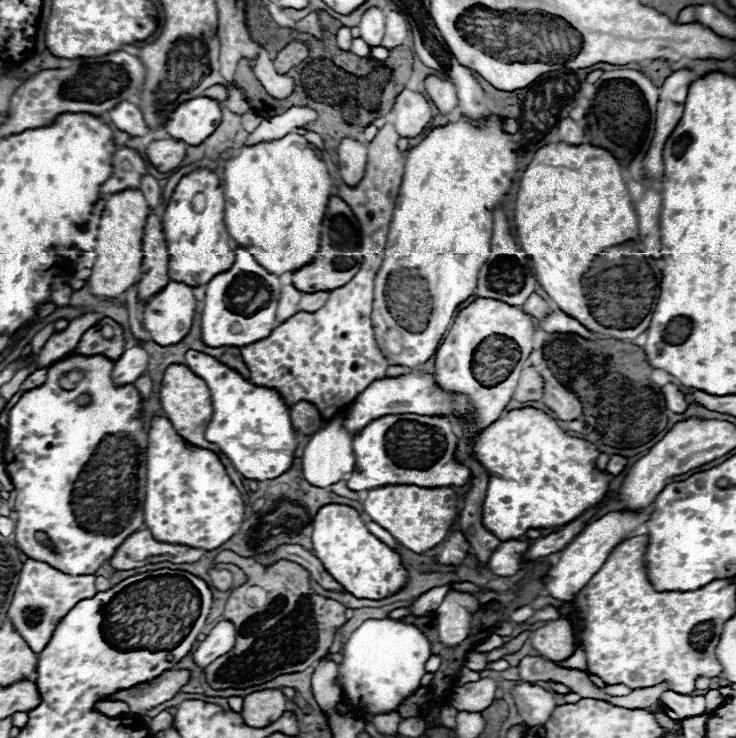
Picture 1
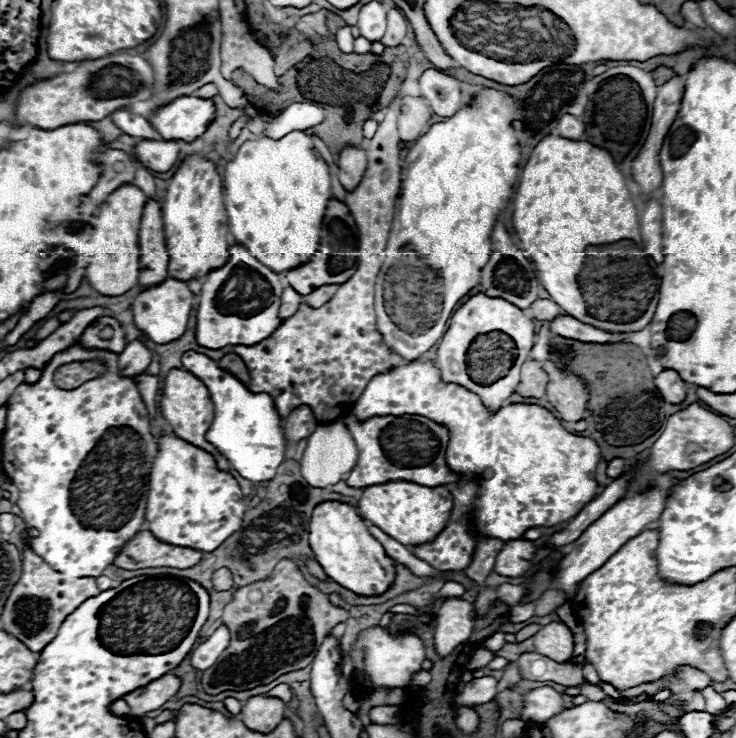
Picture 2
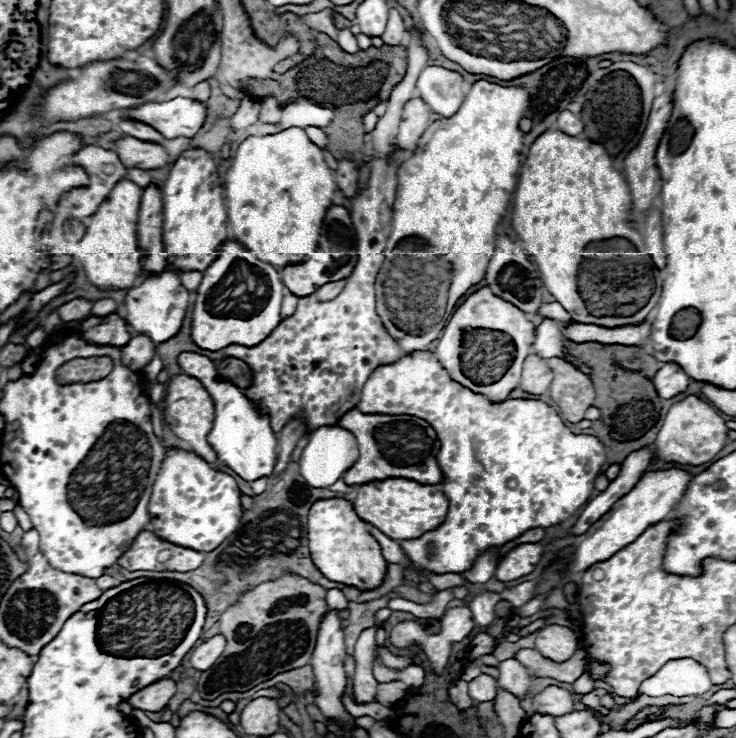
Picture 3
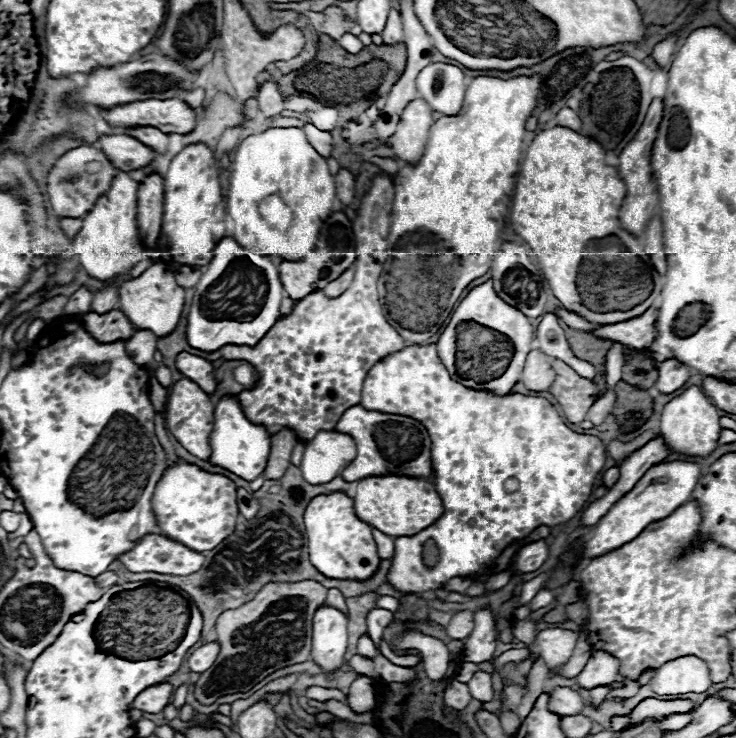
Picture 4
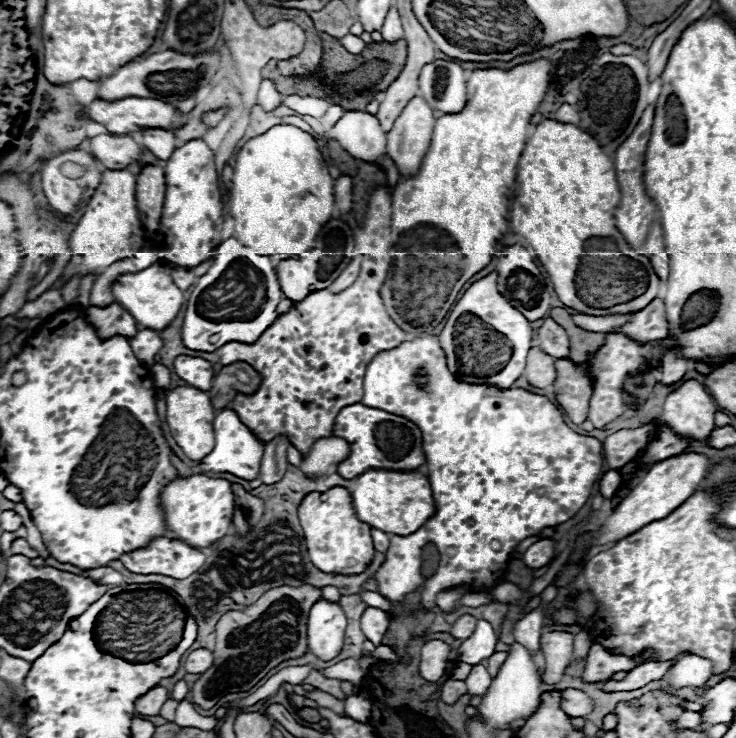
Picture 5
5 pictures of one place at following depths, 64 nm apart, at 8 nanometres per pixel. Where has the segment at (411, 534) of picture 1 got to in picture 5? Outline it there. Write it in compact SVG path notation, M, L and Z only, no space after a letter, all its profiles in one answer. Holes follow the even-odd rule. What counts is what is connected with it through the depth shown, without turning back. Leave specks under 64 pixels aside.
M370 470L356 478L356 490L352 492L352 504L356 516L386 534L408 536L426 524L436 512L432 486L424 470L394 472L394 470Z

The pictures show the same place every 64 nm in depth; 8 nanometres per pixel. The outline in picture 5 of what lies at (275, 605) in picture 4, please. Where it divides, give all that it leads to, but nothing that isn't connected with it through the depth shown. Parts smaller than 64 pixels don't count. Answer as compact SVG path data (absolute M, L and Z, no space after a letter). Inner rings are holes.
M302 584L298 588L292 586L278 586L270 588L256 600L256 604L244 610L226 612L216 624L216 648L214 648L214 664L206 672L200 674L196 684L192 686L192 698L202 708L212 708L222 696L232 692L246 692L254 684L258 684L272 668L282 664L284 660L300 658L308 650L308 612L316 600L322 600L322 590L312 584Z

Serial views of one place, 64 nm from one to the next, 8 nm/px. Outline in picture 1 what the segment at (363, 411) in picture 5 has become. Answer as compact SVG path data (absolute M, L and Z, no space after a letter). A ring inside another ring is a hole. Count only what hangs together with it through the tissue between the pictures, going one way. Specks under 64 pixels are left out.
M388 414L372 420L360 434L356 434L352 446L356 454L356 470L346 482L354 492L394 484L414 484L420 488L464 486L472 478L470 468L456 460L458 436L454 424L446 416Z

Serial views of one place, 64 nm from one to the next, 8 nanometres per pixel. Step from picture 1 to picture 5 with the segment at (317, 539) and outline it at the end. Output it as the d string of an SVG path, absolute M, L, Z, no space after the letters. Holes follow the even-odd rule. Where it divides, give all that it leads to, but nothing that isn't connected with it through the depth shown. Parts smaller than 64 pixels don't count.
M336 486L326 492L308 494L298 508L298 518L304 528L310 560L322 572L352 576L352 574L362 574L372 564L372 558L376 552L372 536L370 536L372 526L356 518L352 496L346 488Z

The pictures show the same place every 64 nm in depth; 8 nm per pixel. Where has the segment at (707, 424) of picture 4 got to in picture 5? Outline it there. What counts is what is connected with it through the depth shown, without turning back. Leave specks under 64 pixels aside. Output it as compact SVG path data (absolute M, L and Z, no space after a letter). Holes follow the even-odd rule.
M688 380L666 398L662 418L664 426L672 428L676 434L690 438L692 442L706 444L712 428L716 426L716 410L718 406L708 390L700 382Z

